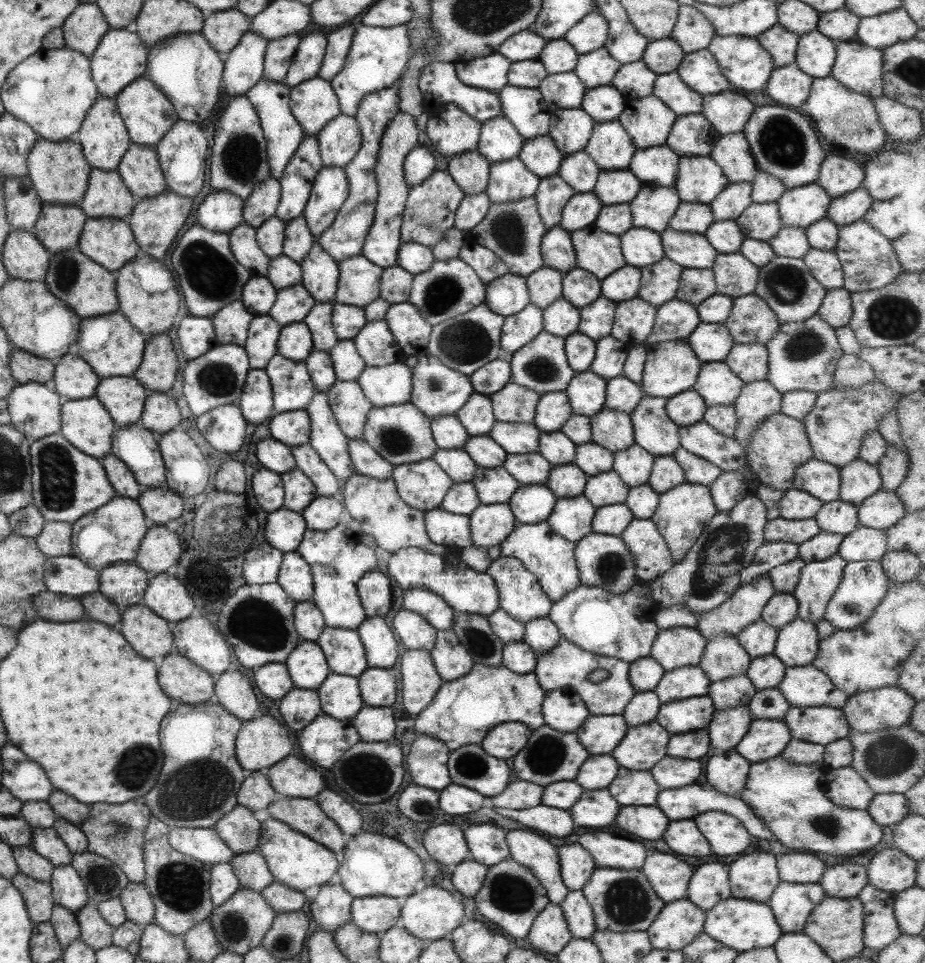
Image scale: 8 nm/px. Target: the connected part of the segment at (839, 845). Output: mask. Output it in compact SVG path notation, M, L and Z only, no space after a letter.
M779 754L765 761L750 763L745 786L739 798L751 807L751 811L765 823L771 834L787 848L823 852L831 856L855 856L873 848L881 840L880 825L873 822L866 810L843 808L825 798L818 783L821 773L821 766L791 763Z

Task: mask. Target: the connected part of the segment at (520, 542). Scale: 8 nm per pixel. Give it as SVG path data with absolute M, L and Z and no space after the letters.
M546 521L528 525L517 523L503 542L498 544L498 548L500 557L515 558L522 563L551 602L563 598L565 593L580 585L574 560L575 543L555 534Z

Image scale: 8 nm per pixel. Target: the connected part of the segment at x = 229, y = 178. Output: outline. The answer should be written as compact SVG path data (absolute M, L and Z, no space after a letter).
M237 95L228 103L215 126L209 160L210 190L226 190L245 200L260 182L270 177L266 142L258 116L249 99L245 95Z

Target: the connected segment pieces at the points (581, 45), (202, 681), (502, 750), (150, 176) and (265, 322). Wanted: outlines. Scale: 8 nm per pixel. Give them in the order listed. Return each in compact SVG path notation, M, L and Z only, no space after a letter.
M593 8L567 30L563 39L573 47L578 55L587 54L604 47L605 39L607 39L607 24L596 8Z
M169 653L157 670L161 690L183 704L197 704L213 700L214 682L211 675L177 653Z
M502 722L490 728L479 746L487 755L505 760L515 756L531 735L530 728L520 722Z
M130 144L115 171L135 200L155 196L168 188L153 146Z
M268 314L251 319L243 346L251 369L264 369L269 359L277 353L276 342L281 327Z

